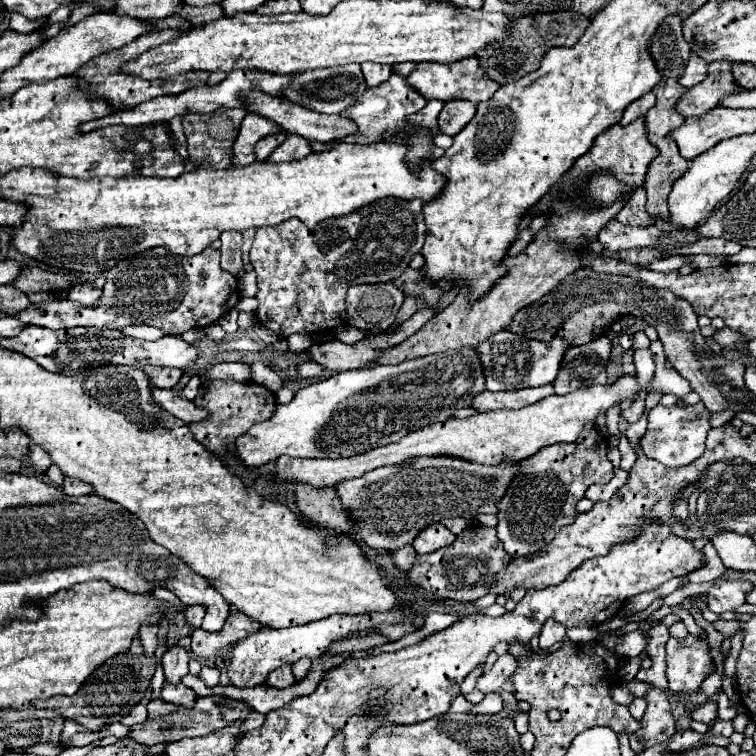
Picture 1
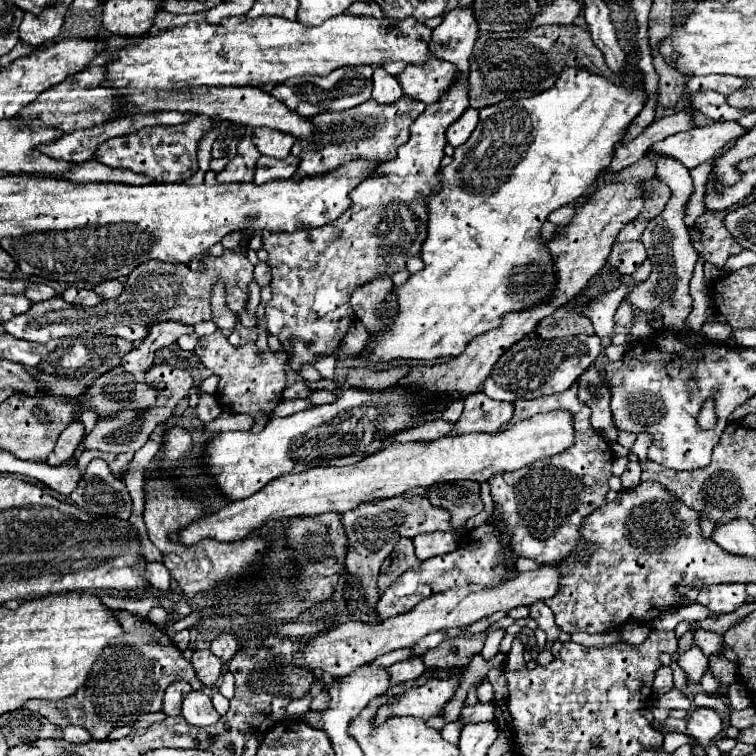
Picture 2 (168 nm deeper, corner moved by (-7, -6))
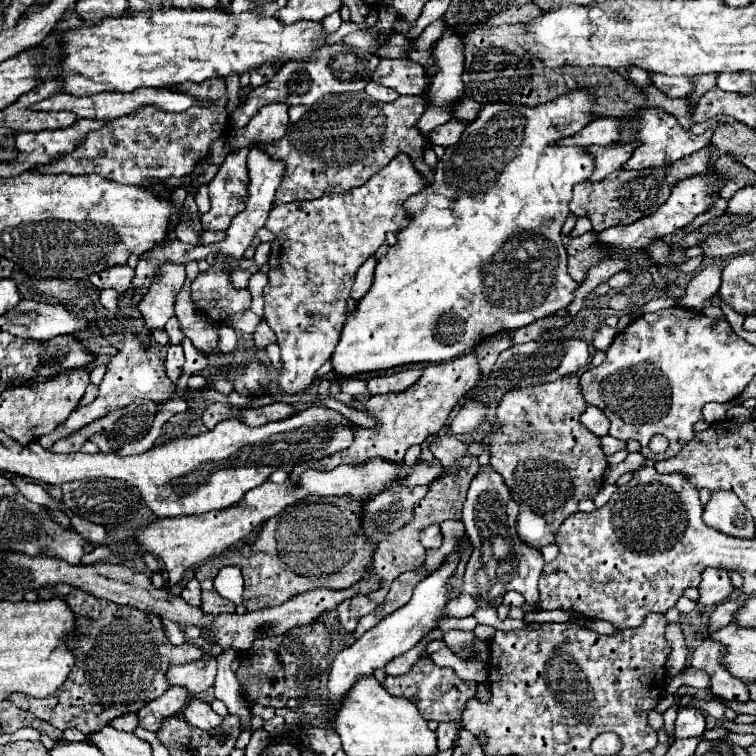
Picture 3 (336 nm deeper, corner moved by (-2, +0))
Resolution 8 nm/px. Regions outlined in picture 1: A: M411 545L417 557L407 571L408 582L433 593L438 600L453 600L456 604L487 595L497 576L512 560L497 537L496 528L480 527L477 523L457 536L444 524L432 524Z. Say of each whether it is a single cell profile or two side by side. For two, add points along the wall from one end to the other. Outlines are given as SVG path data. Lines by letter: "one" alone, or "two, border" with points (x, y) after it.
A: two, border (456, 536), (450, 544), (429, 553), (417, 554)

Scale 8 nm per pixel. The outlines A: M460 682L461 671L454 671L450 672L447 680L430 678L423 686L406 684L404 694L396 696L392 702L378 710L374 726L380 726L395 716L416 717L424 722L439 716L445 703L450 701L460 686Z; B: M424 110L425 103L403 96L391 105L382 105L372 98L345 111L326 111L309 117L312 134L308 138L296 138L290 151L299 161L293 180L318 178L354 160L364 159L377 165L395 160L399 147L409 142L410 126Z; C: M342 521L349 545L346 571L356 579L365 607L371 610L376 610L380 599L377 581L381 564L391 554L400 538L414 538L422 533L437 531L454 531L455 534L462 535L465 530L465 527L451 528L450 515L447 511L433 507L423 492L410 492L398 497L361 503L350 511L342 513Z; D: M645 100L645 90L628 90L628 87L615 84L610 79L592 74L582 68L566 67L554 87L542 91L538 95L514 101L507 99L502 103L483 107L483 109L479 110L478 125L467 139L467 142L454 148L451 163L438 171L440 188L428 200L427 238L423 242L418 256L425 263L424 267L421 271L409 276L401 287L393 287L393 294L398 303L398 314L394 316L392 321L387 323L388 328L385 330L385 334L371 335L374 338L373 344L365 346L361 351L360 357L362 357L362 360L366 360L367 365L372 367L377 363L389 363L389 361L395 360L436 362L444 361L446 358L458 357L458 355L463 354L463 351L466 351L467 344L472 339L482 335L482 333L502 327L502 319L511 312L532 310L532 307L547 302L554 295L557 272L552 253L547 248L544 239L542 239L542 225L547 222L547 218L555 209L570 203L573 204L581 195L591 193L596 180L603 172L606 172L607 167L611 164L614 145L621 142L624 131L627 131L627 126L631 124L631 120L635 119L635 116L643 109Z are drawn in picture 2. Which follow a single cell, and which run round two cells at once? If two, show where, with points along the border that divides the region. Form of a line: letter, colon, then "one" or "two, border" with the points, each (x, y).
A: one
B: one
C: one
D: one

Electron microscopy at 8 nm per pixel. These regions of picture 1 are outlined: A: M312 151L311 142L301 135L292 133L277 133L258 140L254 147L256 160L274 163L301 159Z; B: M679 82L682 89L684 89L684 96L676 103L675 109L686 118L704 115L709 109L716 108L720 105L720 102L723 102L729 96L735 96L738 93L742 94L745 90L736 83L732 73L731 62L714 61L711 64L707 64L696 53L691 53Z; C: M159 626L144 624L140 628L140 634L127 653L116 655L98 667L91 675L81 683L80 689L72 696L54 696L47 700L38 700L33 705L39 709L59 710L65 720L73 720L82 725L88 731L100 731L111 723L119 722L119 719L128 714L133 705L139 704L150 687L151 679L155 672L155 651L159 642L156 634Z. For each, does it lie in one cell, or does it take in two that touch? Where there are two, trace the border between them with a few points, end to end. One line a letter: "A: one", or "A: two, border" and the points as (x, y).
A: two, border (287, 133), (285, 139), (270, 154), (267, 160)
B: two, border (708, 64), (705, 77), (697, 84), (684, 90)
C: two, border (138, 636), (143, 653), (147, 657), (153, 658)

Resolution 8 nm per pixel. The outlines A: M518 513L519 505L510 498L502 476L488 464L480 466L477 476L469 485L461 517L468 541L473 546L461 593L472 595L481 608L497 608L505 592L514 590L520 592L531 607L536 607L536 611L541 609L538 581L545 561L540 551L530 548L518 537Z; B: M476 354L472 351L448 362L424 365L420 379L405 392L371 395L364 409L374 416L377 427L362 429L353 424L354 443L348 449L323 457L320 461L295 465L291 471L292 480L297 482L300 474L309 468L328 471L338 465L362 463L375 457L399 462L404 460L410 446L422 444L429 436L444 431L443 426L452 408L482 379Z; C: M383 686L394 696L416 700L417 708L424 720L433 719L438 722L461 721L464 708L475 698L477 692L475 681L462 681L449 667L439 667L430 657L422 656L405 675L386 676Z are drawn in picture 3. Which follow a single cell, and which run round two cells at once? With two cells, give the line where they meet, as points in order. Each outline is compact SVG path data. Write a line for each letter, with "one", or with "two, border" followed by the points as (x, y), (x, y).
A: one
B: one
C: one

